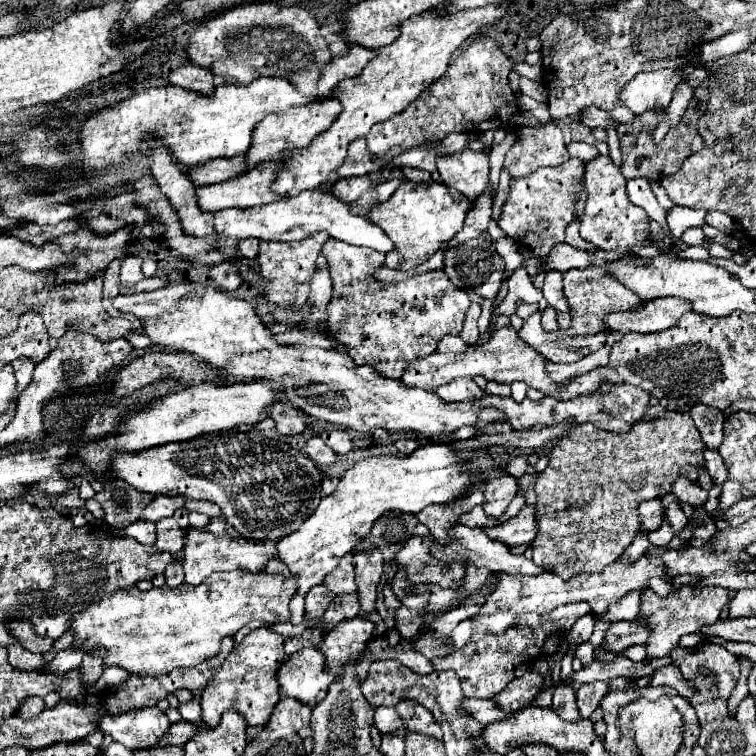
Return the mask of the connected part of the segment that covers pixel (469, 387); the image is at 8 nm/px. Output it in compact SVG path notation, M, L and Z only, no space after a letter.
M468 377L454 379L452 383L446 383L444 387L440 387L436 393L444 401L476 401L484 395L484 391Z

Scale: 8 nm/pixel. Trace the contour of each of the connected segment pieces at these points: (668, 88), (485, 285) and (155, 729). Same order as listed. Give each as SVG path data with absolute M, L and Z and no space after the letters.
M658 69L650 73L640 73L624 87L624 91L620 91L618 97L636 115L658 111L670 103L672 93L682 81L684 73L686 69Z
M470 239L466 243L454 243L444 253L444 271L450 277L450 281L456 283L458 289L462 289L470 295L482 297L482 299L494 299L500 289L500 283L502 283L504 261L496 253L492 243L488 243L484 239Z
M144 707L118 715L100 715L98 729L128 749L148 749L168 731L170 721L158 707Z

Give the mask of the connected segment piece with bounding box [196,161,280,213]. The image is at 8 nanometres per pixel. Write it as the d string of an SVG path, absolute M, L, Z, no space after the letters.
M274 161L258 163L234 179L198 187L196 199L200 211L212 213L220 211L220 207L250 207L280 199L276 193L270 191L276 167L278 163Z

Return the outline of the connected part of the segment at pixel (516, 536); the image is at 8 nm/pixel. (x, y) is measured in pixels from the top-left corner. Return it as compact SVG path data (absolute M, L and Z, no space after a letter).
M522 507L522 511L496 527L484 527L482 531L492 539L506 545L530 545L536 537L536 507Z

